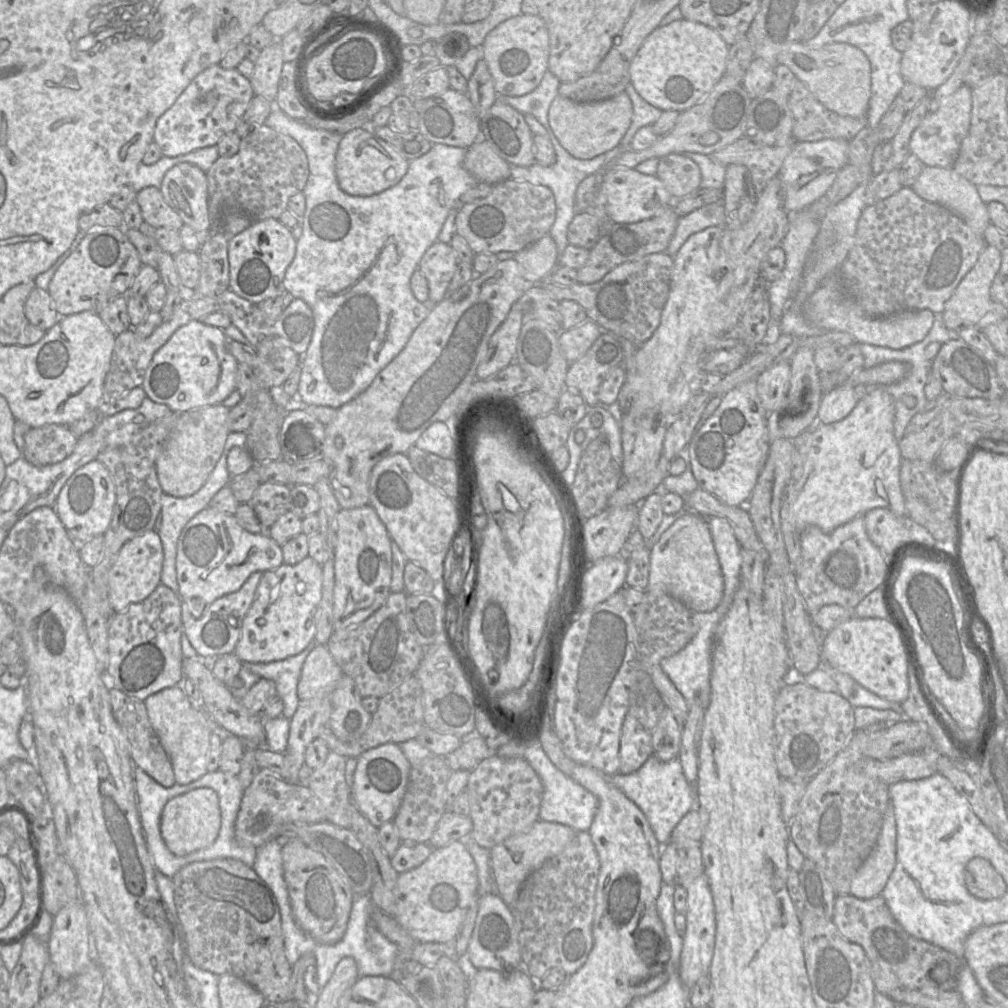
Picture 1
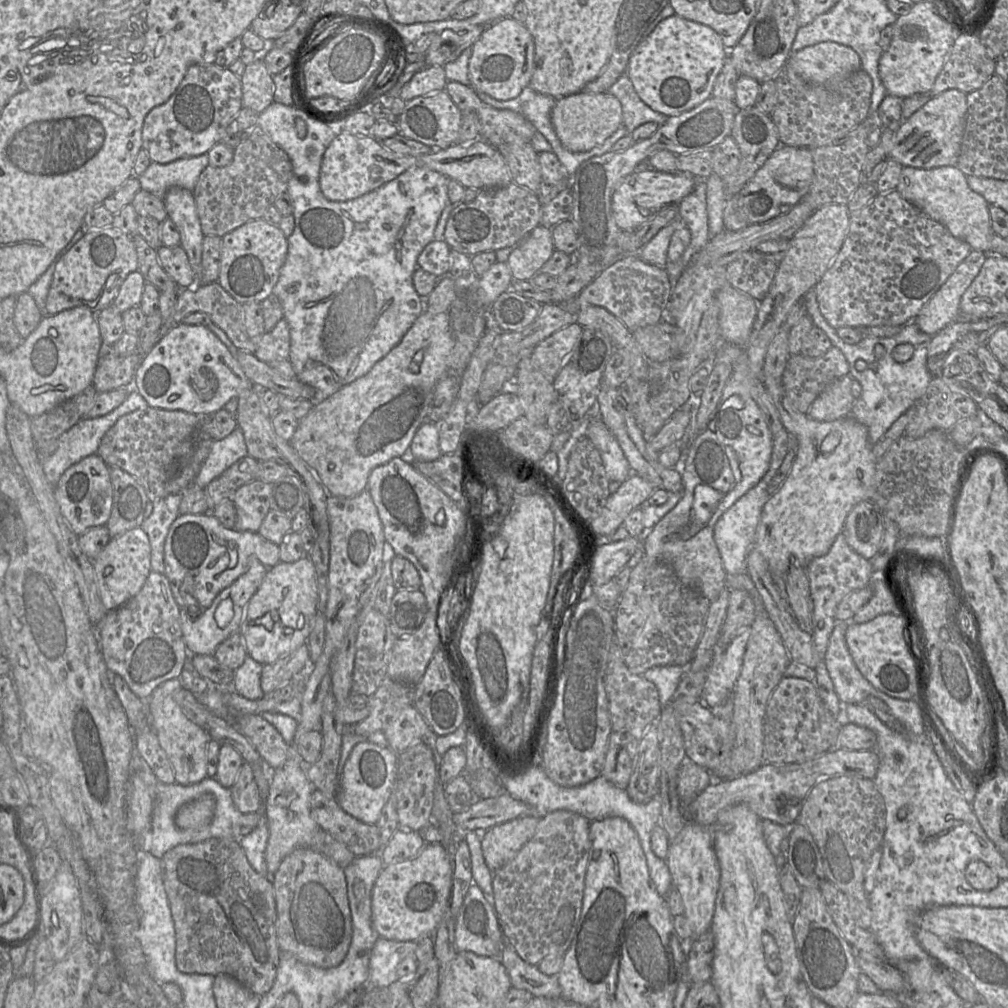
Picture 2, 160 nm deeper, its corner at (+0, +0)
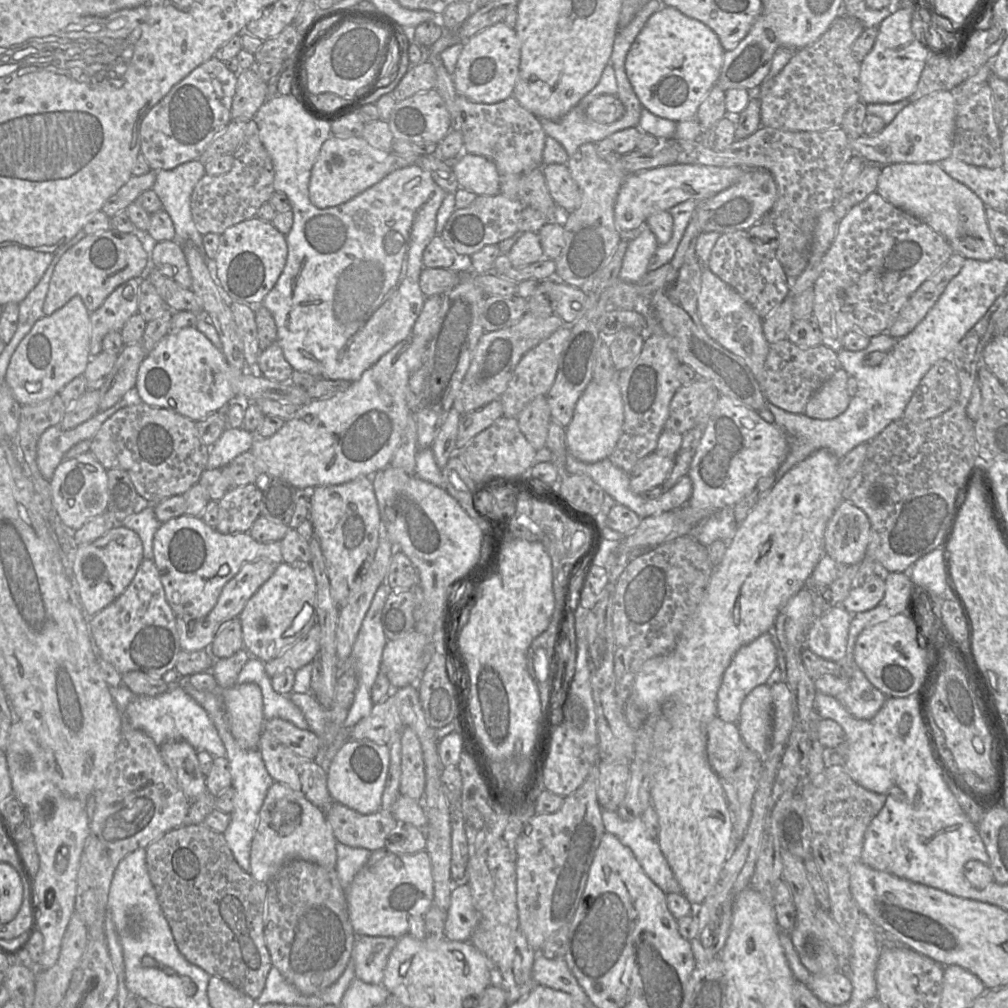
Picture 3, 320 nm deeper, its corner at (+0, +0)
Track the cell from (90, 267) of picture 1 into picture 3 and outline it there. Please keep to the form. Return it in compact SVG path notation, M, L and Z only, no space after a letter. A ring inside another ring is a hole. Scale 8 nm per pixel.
M114 229L86 235L68 249L57 262L44 301L44 315L51 315L74 296L81 297L87 310L97 310L106 298L130 279L147 277L150 241L143 232L123 233Z

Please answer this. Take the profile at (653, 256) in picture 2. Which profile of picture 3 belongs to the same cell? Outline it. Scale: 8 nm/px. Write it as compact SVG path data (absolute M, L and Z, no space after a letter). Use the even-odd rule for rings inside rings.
M640 225L634 230L621 231L621 238L630 240L625 252L618 279L636 283L648 272L648 265L659 243L654 233L646 226Z

